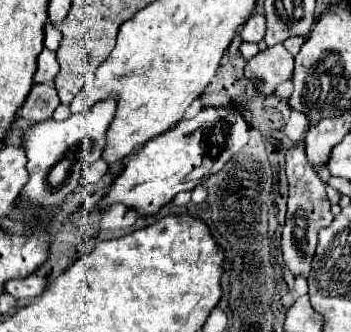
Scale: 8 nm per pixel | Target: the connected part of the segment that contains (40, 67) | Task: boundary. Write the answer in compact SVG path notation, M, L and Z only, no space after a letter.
M43 48L43 52L37 58L37 74L35 82L37 84L51 84L59 72L59 64L55 60L55 52Z

